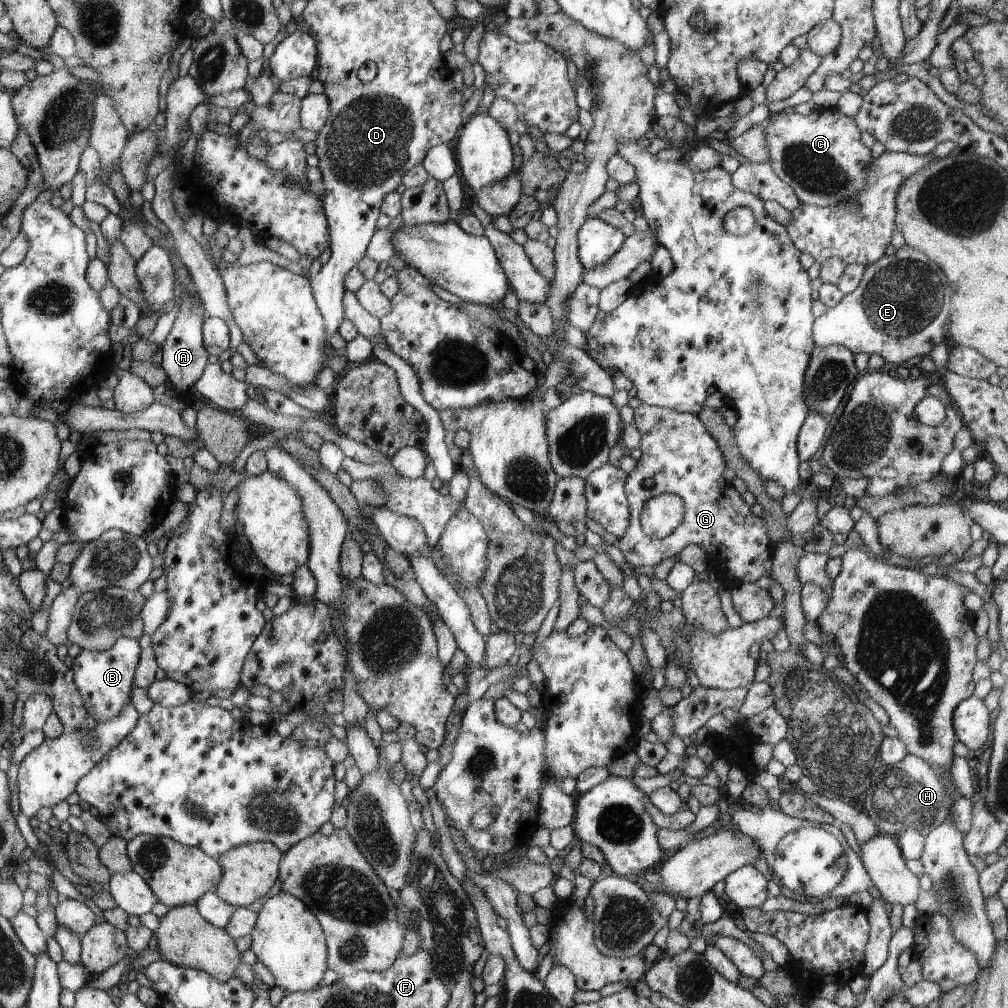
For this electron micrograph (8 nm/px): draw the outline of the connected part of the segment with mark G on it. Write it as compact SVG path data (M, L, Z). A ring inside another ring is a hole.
M642 403L634 409L634 424L641 434L639 448L642 455L637 460L636 468L627 474L624 483L631 517L624 536L616 543L628 566L636 571L650 572L662 560L678 556L689 544L698 544L708 557L710 571L717 573L724 587L731 589L744 583L754 584L762 576L771 576L773 544L764 515L755 516L741 497L732 493L730 483L722 477L727 466L724 455L697 415ZM662 493L670 493L682 498L685 513L681 527L674 529L663 539L653 539L643 533L640 513L648 500Z

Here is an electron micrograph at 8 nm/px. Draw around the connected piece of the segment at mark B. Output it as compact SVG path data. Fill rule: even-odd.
M120 637L115 645L108 651L81 650L74 660L71 668L73 679L80 691L84 706L88 714L97 723L110 721L123 712L130 702L130 692L134 688L134 670L138 666L138 656L141 648L138 640L130 640L130 637Z

